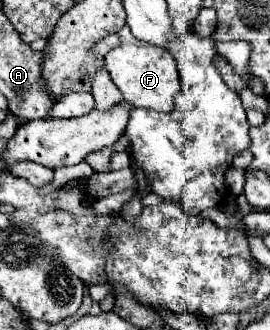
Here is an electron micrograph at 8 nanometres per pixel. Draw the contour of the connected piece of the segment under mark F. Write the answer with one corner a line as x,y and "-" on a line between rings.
126,25
116,35
120,37
120,45
104,57
104,67
110,73
114,85
120,89
124,101
134,107
170,113
174,109
174,99
180,93
180,77
174,57
166,49
158,49
134,39

